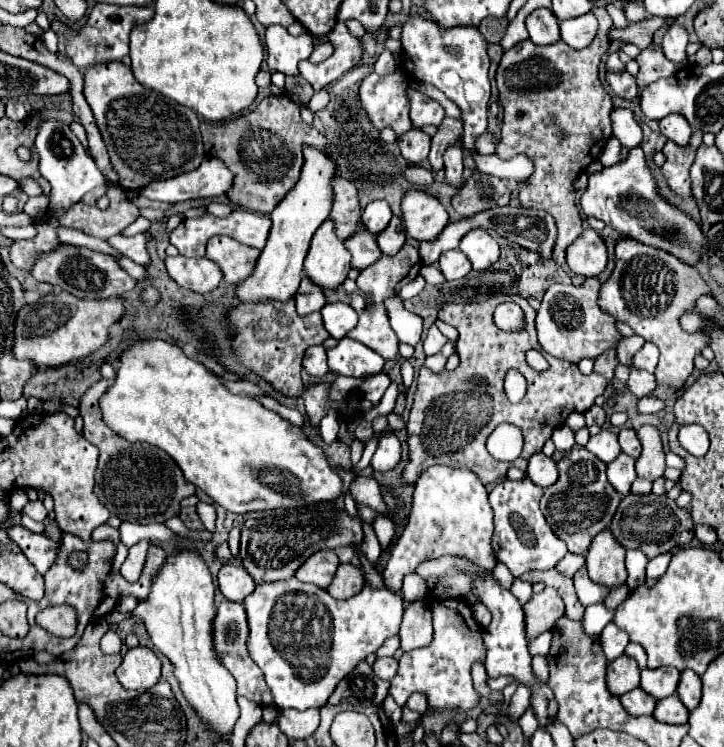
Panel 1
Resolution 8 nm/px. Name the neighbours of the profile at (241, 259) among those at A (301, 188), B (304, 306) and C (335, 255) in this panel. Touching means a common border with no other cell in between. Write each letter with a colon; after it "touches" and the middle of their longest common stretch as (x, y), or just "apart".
A: touches (252, 270)
B: apart
C: apart

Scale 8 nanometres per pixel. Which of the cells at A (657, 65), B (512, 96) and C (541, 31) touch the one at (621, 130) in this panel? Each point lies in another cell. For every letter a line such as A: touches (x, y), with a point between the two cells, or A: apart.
A: apart
B: touches (611, 121)
C: apart

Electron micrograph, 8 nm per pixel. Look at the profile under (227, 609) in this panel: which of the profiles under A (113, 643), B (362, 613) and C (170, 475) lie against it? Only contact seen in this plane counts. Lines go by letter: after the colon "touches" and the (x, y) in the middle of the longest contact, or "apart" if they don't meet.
A: apart
B: touches (252, 659)
C: apart

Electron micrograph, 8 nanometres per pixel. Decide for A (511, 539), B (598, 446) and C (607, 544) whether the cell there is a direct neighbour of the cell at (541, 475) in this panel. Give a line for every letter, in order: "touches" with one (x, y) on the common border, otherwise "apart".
A: touches (534, 482)
B: apart
C: apart

